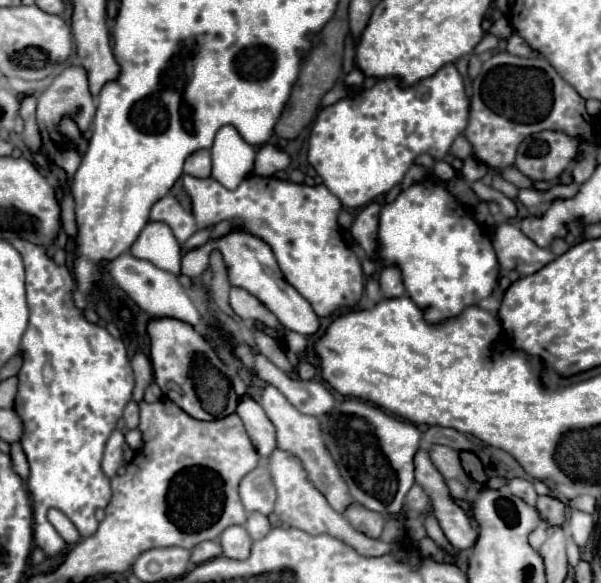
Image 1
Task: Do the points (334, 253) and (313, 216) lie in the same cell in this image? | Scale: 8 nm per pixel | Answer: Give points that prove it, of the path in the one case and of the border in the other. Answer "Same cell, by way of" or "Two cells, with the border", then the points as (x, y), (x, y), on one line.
Same cell, by way of (333, 231)

